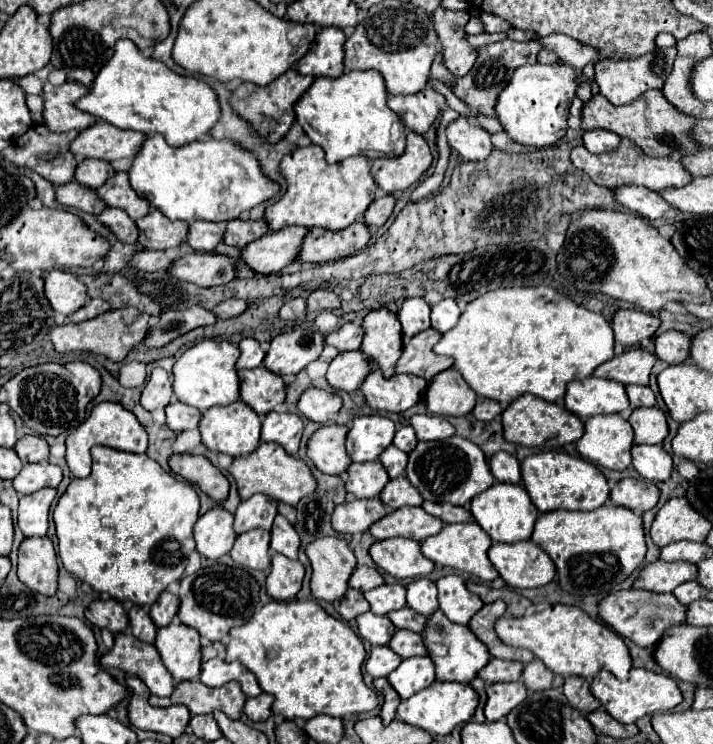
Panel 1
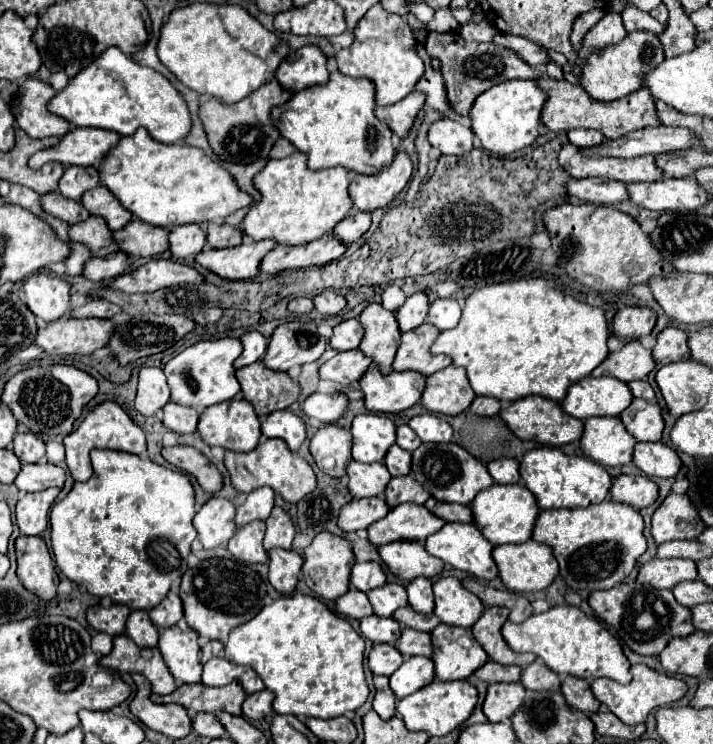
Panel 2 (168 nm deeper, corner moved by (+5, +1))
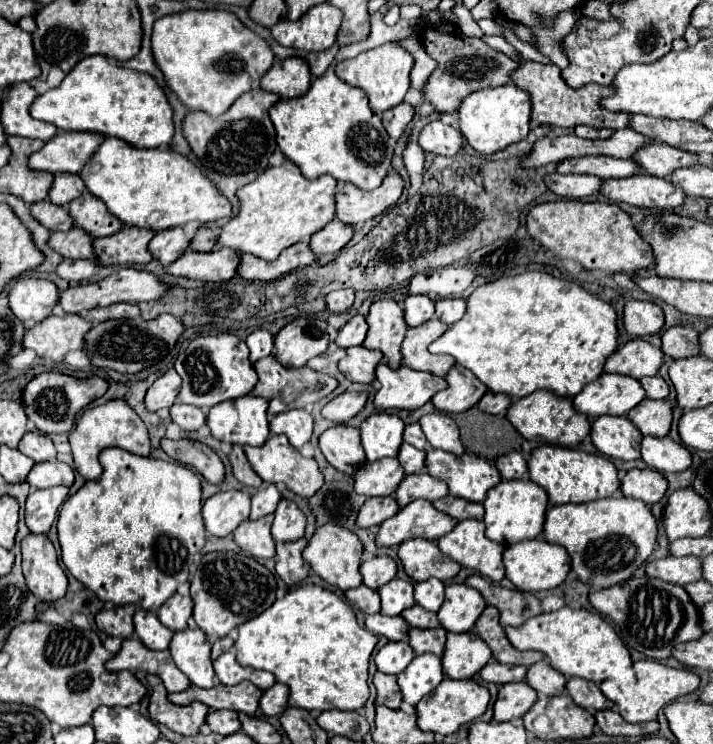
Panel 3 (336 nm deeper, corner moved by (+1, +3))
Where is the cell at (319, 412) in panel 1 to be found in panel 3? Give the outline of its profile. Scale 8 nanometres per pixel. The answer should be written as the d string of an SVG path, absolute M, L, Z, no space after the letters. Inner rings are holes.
M344 392L324 406L322 416L332 422L346 424L364 408L366 400L368 400L368 392Z

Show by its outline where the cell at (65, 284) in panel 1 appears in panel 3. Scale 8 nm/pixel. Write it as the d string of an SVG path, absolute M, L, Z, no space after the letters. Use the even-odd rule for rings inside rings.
M20 278L8 292L8 306L27 330L52 314L58 304L58 288L50 280Z

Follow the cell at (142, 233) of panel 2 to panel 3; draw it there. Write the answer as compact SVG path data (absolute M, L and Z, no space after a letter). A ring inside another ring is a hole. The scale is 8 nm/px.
M124 226L120 232L96 238L94 258L100 266L134 266L134 264L148 264L150 252L146 250L150 238L154 236L152 230L134 230L132 226Z

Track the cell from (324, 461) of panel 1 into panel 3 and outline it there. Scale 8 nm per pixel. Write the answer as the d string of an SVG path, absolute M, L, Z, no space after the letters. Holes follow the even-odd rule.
M338 424L324 432L320 436L320 450L336 470L346 474L354 474L366 460L360 444L360 430L346 424Z

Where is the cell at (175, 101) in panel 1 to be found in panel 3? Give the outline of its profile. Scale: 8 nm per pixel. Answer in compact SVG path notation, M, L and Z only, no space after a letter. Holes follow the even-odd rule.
M82 58L60 82L60 86L40 94L30 116L50 122L66 132L96 132L120 138L134 148L164 148L174 136L172 110L162 88L148 74L110 64L108 58Z

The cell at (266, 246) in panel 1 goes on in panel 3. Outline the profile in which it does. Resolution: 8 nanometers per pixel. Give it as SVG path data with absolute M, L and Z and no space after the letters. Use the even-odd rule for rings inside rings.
M188 250L172 262L166 272L200 282L228 282L236 276L234 266L238 266L238 254L232 250L212 250L206 254L194 254Z

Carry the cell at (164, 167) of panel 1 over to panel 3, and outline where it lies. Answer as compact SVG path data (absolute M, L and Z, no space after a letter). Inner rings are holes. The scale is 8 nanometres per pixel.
M104 138L90 162L80 170L86 190L100 198L108 212L124 226L152 228L154 232L184 226L186 222L212 222L232 214L230 202L188 158L168 148L130 150L116 138Z

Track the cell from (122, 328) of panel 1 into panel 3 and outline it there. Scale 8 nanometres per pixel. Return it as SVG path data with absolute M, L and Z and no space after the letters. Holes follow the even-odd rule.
M52 314L38 322L34 328L26 330L22 346L34 350L40 358L62 362L62 358L70 350L82 348L82 338L86 336L86 330L90 330L90 326L92 324L78 314Z

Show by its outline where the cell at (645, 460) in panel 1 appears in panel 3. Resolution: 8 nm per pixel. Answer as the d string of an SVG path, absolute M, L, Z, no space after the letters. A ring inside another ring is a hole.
M644 436L642 460L658 472L682 472L692 462L690 452L680 442L674 442L670 436Z

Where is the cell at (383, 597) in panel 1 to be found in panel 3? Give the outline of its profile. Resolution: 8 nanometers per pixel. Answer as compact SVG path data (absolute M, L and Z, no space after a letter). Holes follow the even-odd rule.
M400 578L390 580L386 586L382 586L380 590L380 598L382 598L382 614L386 616L400 616L402 610L414 606L414 590L412 584Z

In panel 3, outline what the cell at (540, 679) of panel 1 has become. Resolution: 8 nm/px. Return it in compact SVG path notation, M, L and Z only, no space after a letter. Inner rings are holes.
M536 662L528 668L526 682L540 694L540 696L560 696L566 688L566 678L554 670L548 662Z

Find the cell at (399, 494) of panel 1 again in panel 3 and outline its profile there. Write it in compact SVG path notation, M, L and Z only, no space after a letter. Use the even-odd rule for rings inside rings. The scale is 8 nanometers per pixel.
M418 472L418 474L410 474L406 476L398 490L396 490L396 502L400 504L400 508L408 506L410 502L424 498L424 500L438 500L444 498L448 494L448 484L430 476L428 472Z

